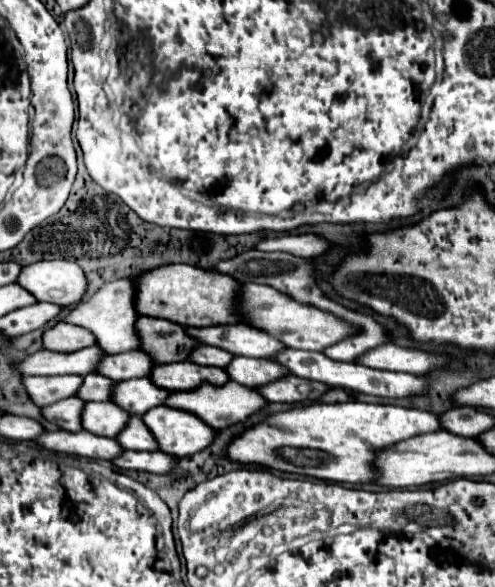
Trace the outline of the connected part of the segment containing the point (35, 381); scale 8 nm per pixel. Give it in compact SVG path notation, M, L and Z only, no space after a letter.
M26 376L22 378L24 390L36 406L48 406L62 398L76 394L82 384L82 376Z

